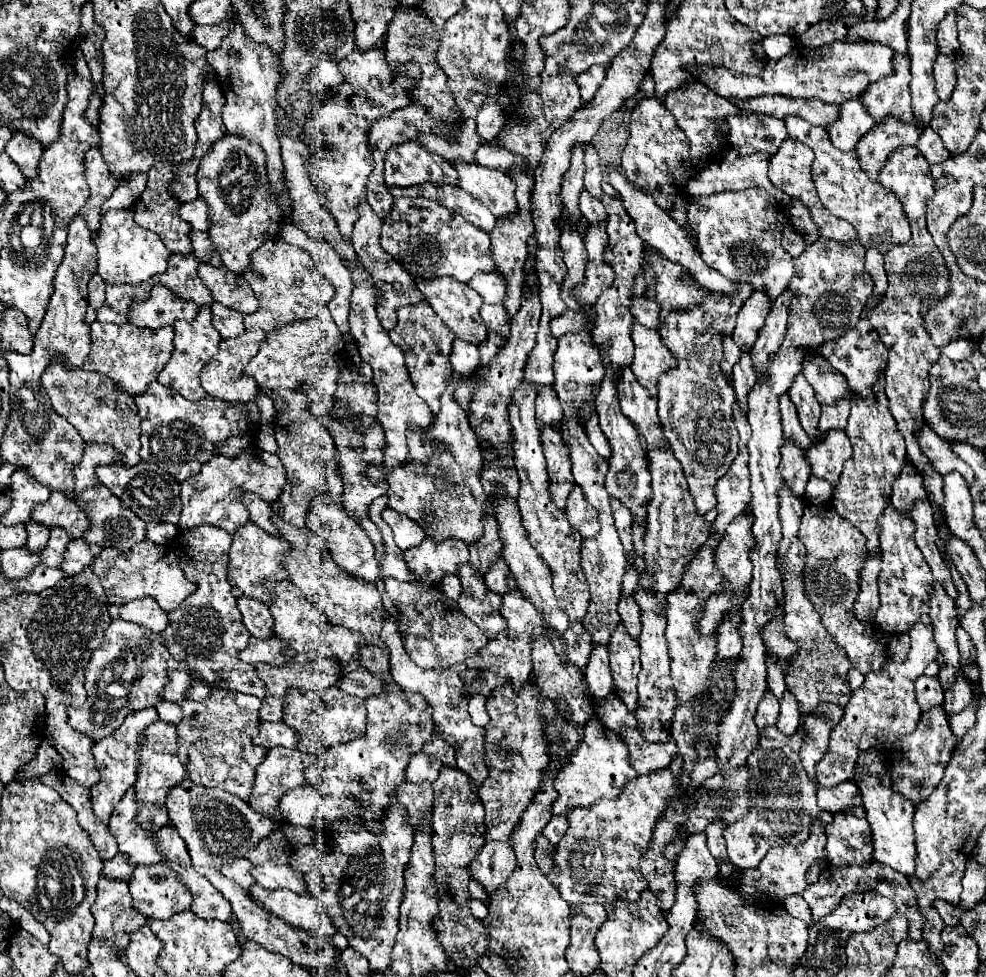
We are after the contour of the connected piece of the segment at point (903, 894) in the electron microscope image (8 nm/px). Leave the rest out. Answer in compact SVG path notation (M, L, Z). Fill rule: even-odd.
M869 862L865 866L825 866L819 874L819 880L815 884L809 884L807 890L803 892L805 902L811 906L813 912L813 920L825 916L829 910L833 910L833 906L837 906L837 902L851 892L875 892L881 894L885 898L889 898L891 902L895 902L897 912L901 916L905 916L909 920L909 938L911 940L921 940L921 912L917 910L915 898L913 898L913 890L909 890L909 882L905 874L897 874L897 870L879 864L879 862Z

